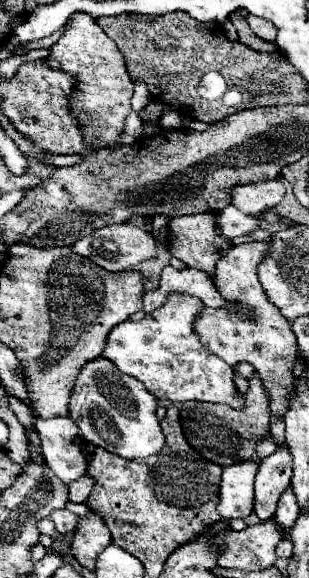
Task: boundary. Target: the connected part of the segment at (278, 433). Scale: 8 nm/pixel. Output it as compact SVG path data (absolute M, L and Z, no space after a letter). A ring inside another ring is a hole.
M271 416L269 432L271 432L271 436L277 440L277 446L281 446L283 440L285 440L285 424L283 424L283 418L281 418L281 416Z

